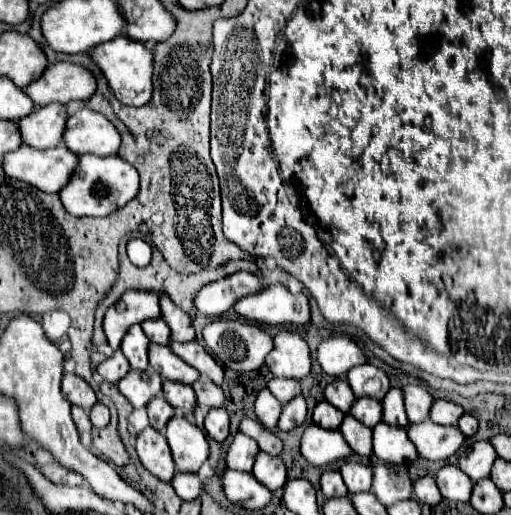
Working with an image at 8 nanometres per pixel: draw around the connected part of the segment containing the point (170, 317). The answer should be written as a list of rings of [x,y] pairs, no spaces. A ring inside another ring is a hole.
[[[165,294],[159,298],[159,306],[161,306],[161,318],[171,330],[169,342],[191,342],[195,338],[195,330],[191,326],[189,316],[179,306],[175,306]]]

